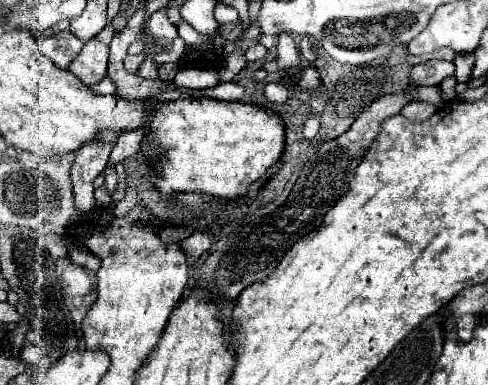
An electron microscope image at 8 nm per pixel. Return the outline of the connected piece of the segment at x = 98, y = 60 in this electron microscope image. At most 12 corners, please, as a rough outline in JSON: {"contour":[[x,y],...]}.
{"contour":[[88,40],[68,70],[88,86],[108,74],[108,46]]}

